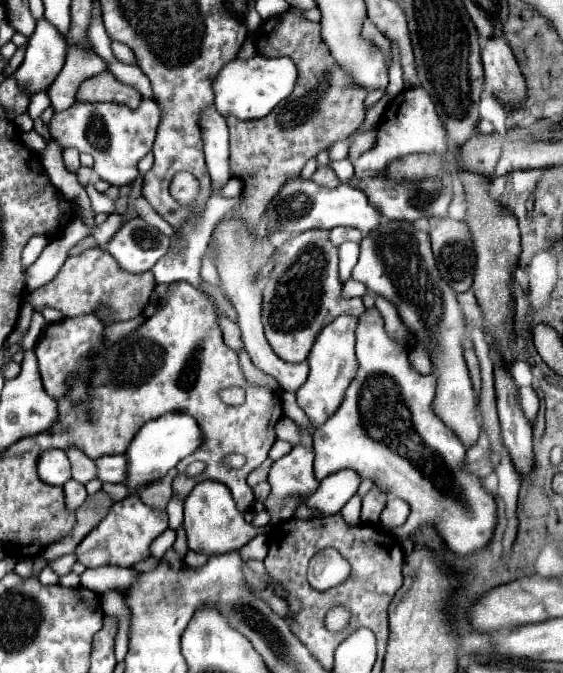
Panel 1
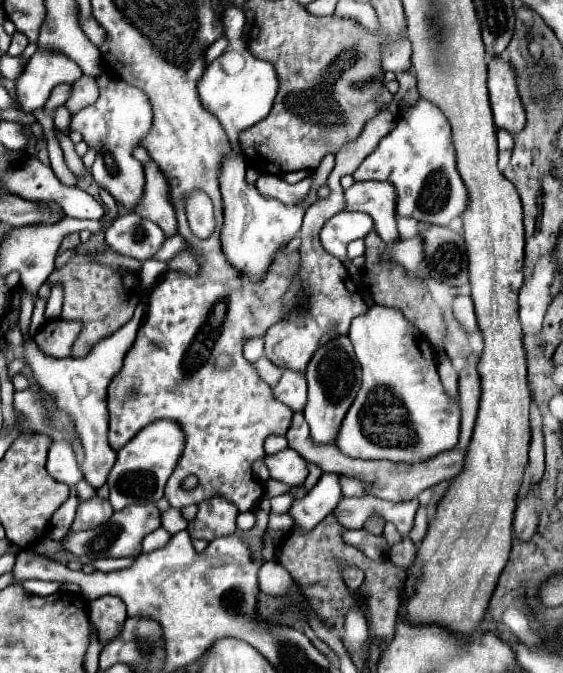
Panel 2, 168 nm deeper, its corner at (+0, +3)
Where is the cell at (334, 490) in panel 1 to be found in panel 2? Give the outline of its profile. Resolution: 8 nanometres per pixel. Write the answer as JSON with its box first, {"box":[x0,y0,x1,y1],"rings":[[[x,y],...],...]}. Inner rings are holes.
{"box":[288,473,342,531],"rings":[[[322,473],[318,483],[288,509],[294,519],[294,529],[312,531],[326,515],[334,511],[334,505],[342,499],[342,489],[336,473]]]}

